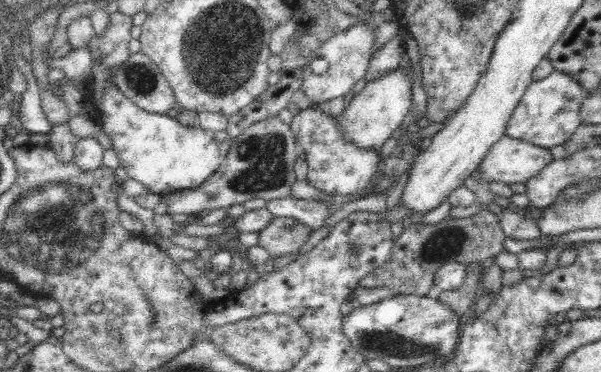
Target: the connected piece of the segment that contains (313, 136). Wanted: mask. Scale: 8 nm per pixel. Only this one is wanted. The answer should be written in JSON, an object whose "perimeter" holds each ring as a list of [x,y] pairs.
{"perimeter":[[[305,108],[292,117],[290,129],[295,135],[299,153],[304,154],[308,173],[306,181],[312,187],[338,198],[346,198],[363,192],[374,179],[379,167],[379,148],[359,148],[345,138],[337,117],[327,115],[318,108]]]}

